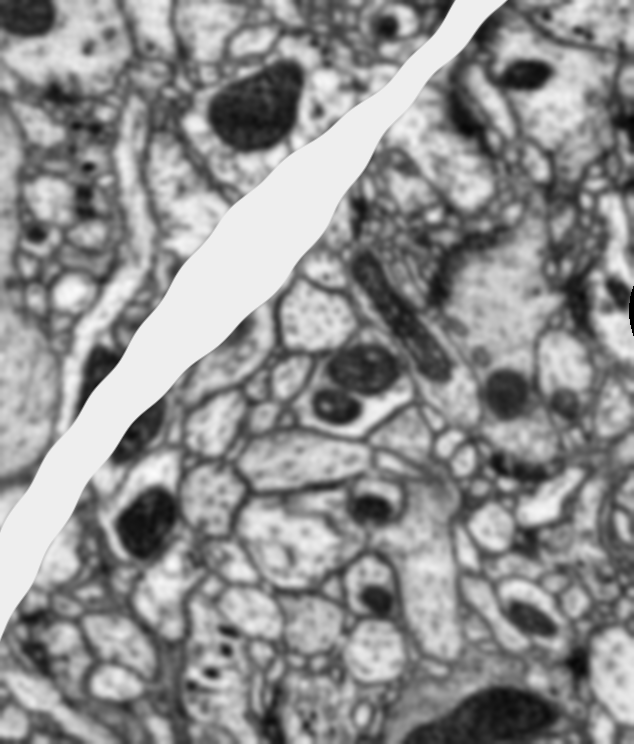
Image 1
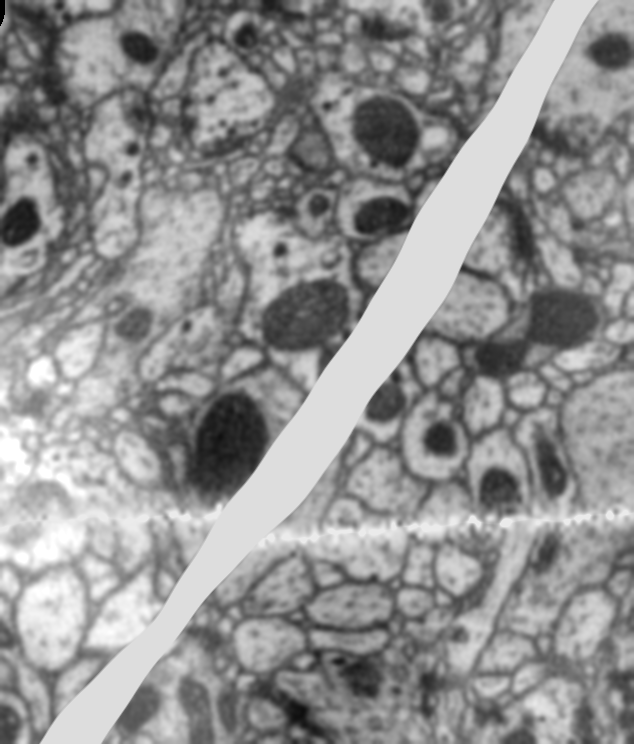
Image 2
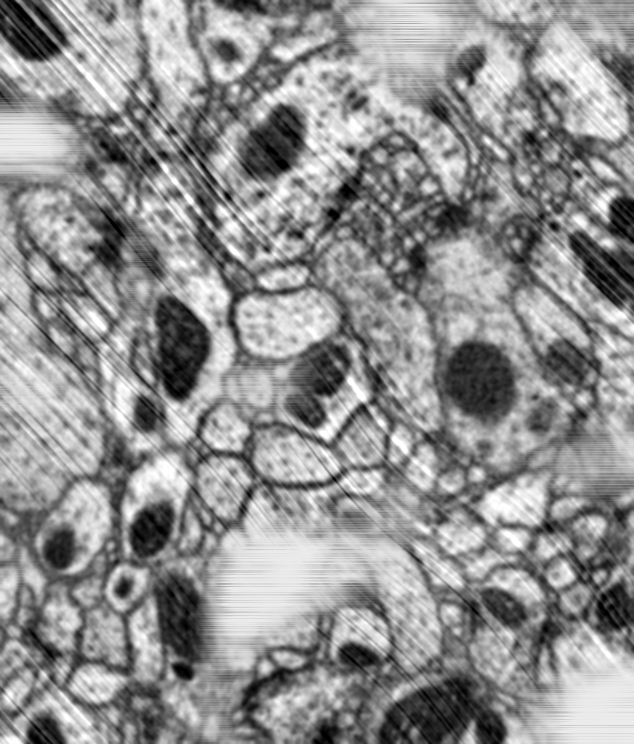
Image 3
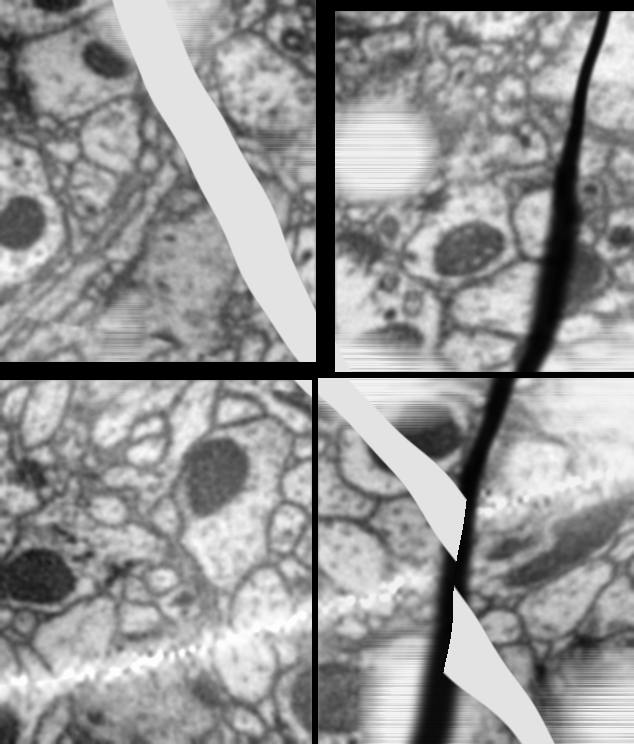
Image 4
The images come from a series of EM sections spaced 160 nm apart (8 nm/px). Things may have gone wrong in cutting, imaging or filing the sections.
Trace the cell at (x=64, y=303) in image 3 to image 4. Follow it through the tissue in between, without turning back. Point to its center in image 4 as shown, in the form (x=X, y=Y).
(x=563, y=332)

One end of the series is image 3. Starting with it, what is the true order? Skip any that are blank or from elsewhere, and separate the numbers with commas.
3, 1, 2, 4

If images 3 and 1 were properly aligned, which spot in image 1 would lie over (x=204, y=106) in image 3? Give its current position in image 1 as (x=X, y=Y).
(x=186, y=83)

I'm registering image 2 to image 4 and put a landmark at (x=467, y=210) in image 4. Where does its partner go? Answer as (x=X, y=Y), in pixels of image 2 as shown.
(x=380, y=183)

